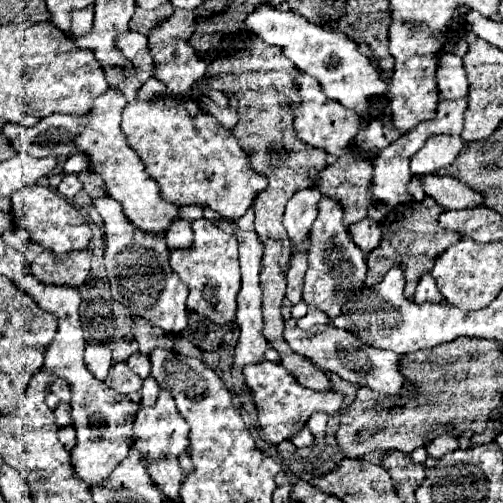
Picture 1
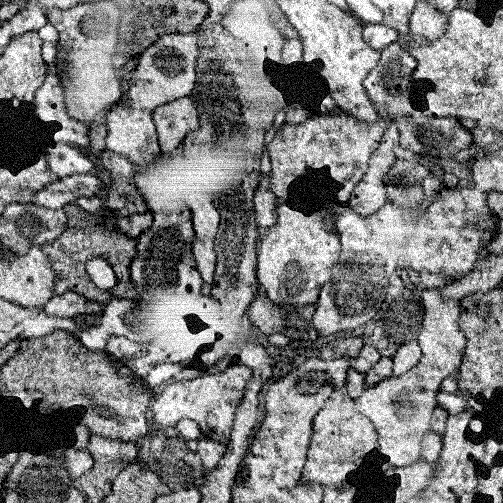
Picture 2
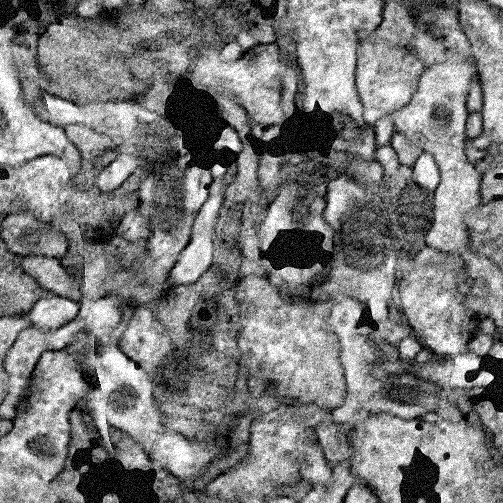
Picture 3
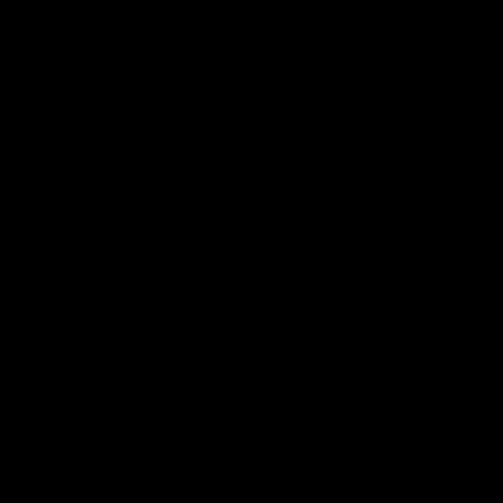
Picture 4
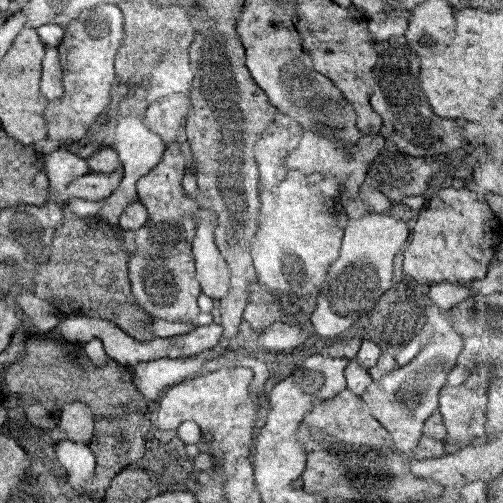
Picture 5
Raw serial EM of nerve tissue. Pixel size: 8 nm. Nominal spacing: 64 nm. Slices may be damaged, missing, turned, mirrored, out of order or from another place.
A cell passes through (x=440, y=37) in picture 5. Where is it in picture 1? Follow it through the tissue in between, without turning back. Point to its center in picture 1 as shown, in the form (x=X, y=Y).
(x=82, y=22)

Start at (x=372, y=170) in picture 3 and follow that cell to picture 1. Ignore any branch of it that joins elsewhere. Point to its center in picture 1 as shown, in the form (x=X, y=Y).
(x=150, y=337)

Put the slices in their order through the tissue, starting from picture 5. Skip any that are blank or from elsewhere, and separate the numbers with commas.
5, 2, 3, 1

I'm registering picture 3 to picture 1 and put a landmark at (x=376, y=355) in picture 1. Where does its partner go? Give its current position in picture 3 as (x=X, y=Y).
(x=156, y=104)

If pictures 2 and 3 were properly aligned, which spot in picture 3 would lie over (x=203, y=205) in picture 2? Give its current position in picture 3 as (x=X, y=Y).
(x=192, y=269)

